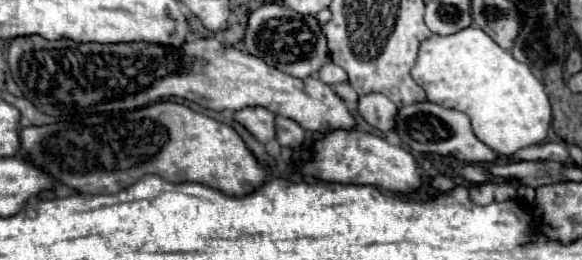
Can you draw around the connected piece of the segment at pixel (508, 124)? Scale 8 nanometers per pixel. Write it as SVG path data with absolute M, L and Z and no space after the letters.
M466 27L464 31L452 35L432 35L426 41L422 41L418 59L412 67L412 79L426 91L428 101L466 113L472 121L474 135L500 155L510 157L514 151L522 147L538 145L546 139L552 121L552 111L542 83L532 75L528 65L516 61L510 55L510 51L502 49L478 27Z

